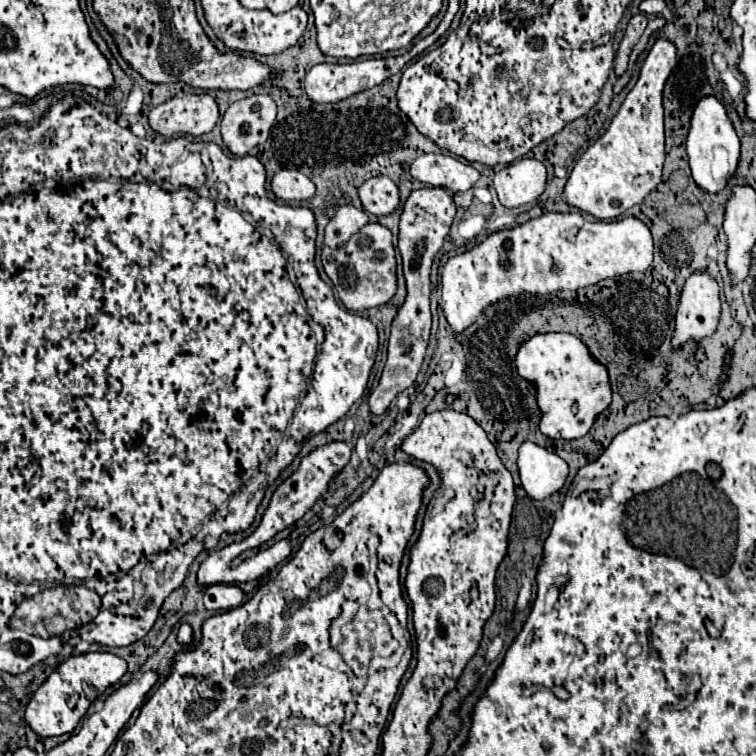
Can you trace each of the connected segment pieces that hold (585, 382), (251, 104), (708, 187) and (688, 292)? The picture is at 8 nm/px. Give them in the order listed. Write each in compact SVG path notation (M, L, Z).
M534 332L518 346L518 374L536 388L540 408L540 432L554 440L574 440L588 434L596 418L612 402L608 368L600 364L588 346L566 332Z
M252 94L244 100L238 100L228 106L228 110L222 116L220 128L222 128L222 140L228 146L228 150L236 156L246 156L254 146L260 146L266 142L272 124L276 122L276 104L268 94Z
M704 96L696 102L692 120L690 120L686 150L688 150L688 162L692 168L692 178L706 192L722 190L726 180L736 172L738 158L740 158L740 140L726 114L724 104L716 96Z
M694 270L690 274L690 278L684 284L684 290L680 294L680 302L678 302L678 310L676 310L676 328L674 328L674 336L672 336L672 348L680 350L688 340L702 340L706 336L712 336L718 328L718 320L720 320L720 286L718 282L712 278L710 272L706 270Z

